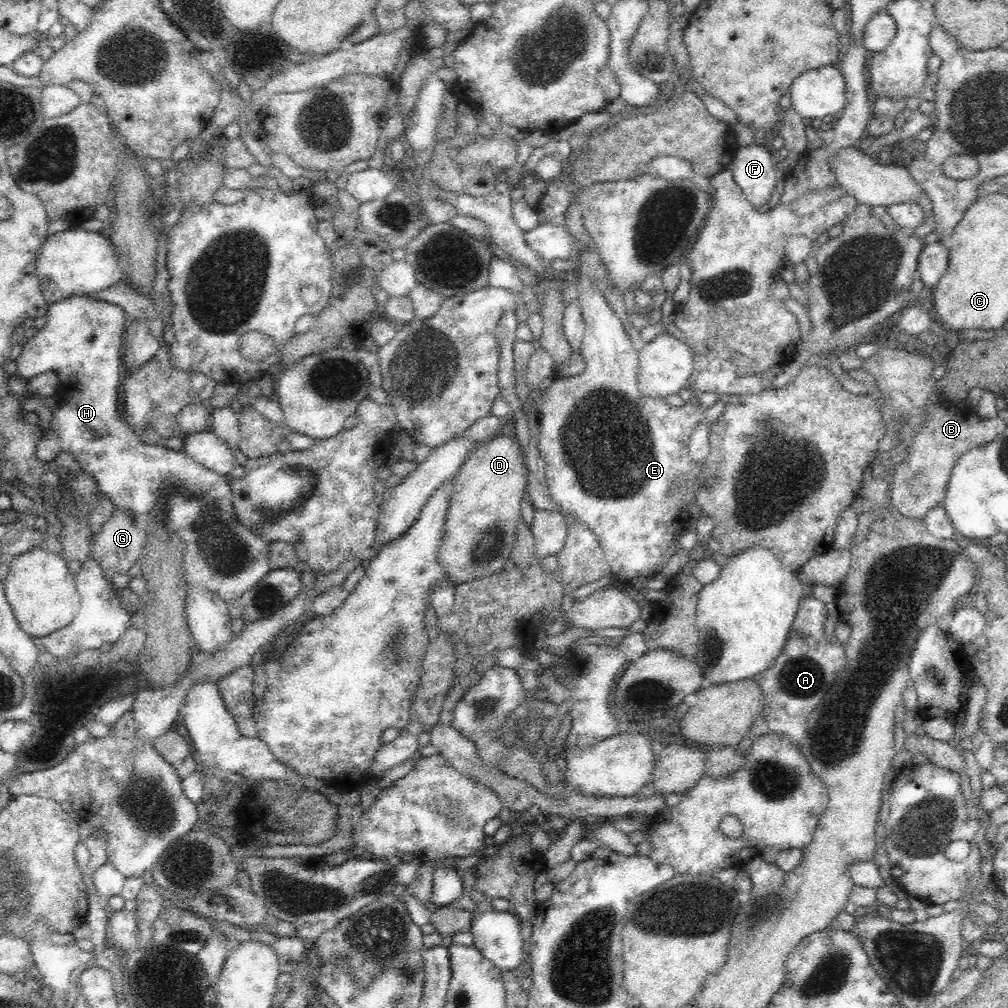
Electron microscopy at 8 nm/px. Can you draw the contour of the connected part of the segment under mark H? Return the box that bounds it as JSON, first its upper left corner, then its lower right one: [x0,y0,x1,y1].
[16,296,271,602]

